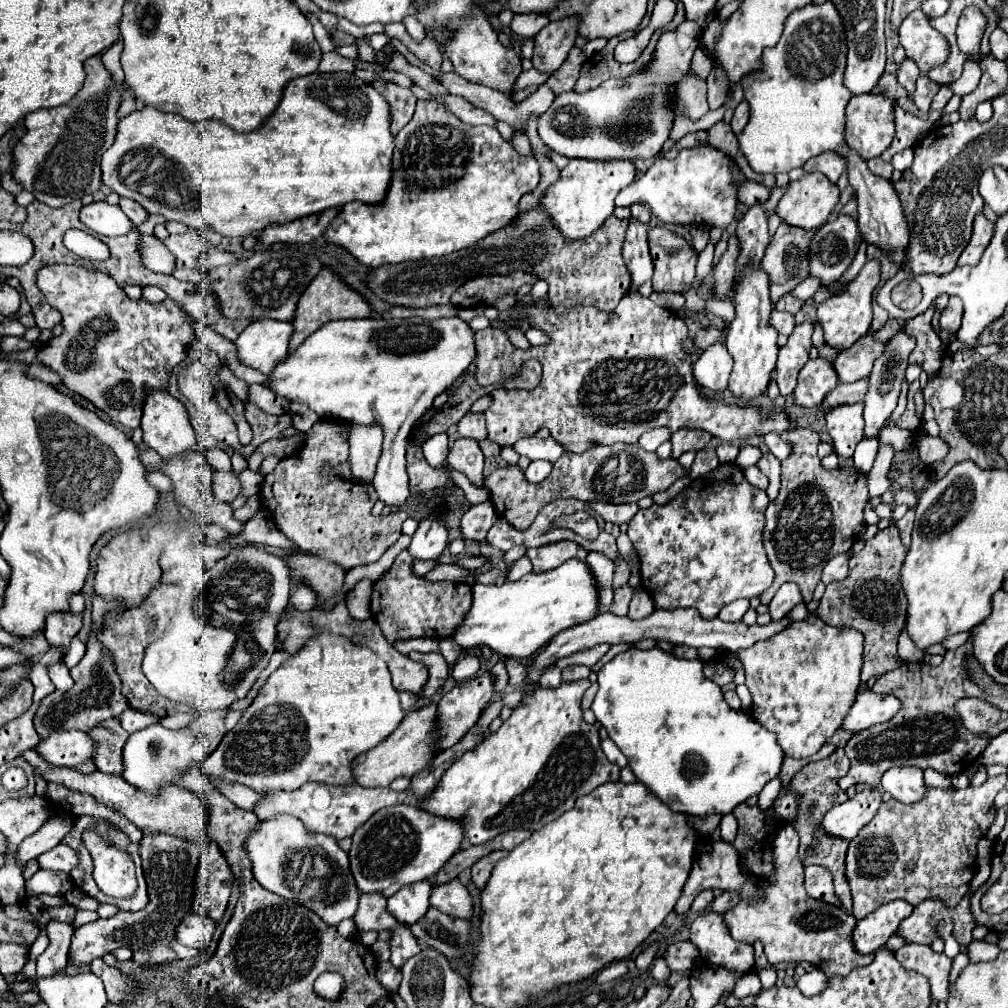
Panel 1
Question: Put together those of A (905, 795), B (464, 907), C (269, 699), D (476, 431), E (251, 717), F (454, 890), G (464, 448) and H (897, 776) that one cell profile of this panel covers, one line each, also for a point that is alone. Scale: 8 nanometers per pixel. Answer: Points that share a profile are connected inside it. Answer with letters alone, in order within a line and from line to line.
A H
B F
C E
D
G

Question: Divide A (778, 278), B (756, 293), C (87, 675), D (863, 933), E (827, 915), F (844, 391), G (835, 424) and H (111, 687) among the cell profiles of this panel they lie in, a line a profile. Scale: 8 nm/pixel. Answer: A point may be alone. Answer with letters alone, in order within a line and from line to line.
A
B
C H
D
E
F
G

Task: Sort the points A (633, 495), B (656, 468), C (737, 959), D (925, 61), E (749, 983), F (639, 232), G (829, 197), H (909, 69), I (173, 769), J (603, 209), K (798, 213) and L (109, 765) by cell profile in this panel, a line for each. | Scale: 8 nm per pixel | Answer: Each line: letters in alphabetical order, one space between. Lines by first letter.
A B
C
D
E
F
G K
H
I
J
L

